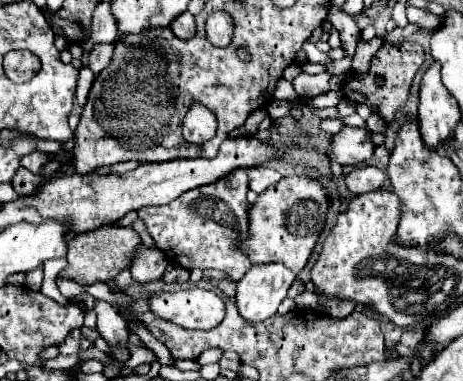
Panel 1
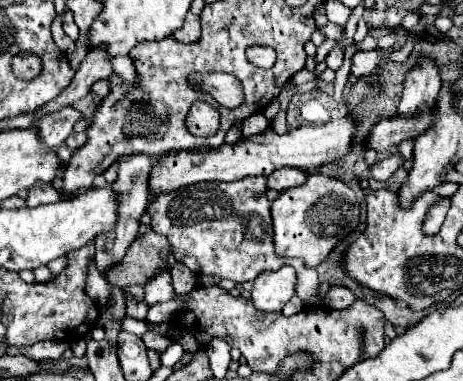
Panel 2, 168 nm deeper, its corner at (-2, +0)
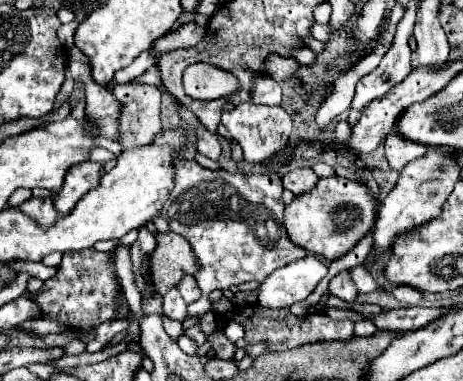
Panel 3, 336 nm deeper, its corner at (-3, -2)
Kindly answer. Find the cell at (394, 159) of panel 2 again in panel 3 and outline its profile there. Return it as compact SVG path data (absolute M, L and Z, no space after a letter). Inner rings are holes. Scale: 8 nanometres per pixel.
M391 133L385 139L385 157L393 171L401 171L409 161L413 161L425 153L427 153L425 145L407 143L405 139L399 139L395 133Z

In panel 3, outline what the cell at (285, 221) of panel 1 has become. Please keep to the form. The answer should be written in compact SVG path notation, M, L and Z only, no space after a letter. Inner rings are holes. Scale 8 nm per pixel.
M343 177L319 179L319 183L303 195L297 195L283 215L283 223L289 239L305 249L313 251L327 261L335 261L357 245L357 241L373 229L375 223L375 201L367 185L349 181Z

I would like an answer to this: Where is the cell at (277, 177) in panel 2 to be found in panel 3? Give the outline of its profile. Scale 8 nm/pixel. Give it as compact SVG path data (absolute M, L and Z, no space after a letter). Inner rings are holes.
M293 169L283 175L283 187L289 189L293 195L303 195L315 187L319 177L313 169Z

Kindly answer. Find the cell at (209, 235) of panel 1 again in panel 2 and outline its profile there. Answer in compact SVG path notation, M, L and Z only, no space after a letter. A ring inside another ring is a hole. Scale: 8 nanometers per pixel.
M246 177L232 183L220 183L220 181L196 183L178 191L160 193L156 203L148 207L148 215L152 217L152 229L168 237L174 259L186 265L192 273L218 275L234 283L246 283L254 281L264 271L276 271L284 265L282 257L276 255L272 245L272 215L270 215L272 203L268 201L266 191L268 191L266 177Z

